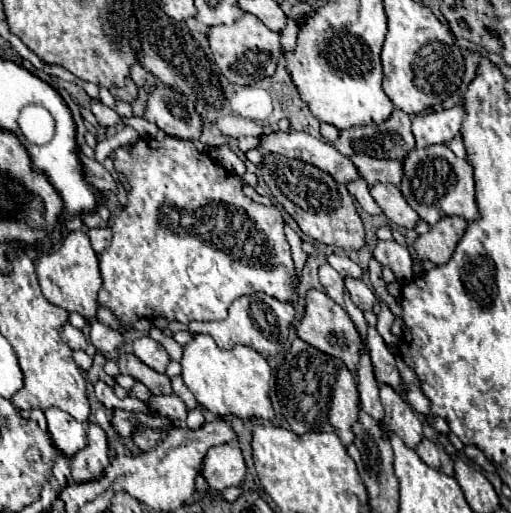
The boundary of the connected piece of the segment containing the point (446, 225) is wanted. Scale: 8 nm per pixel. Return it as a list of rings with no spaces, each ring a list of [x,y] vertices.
[[[443,217],[437,225],[431,227],[429,233],[419,235],[415,241],[415,251],[421,259],[419,262],[429,259],[437,265],[443,265],[451,259],[459,239],[463,237],[467,229],[467,221],[461,217]]]

